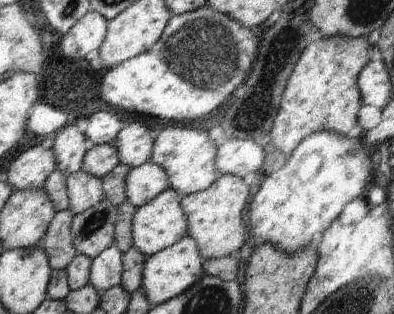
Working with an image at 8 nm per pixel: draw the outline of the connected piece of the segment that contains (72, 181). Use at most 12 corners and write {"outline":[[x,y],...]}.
{"outline":[[82,170],[67,176],[75,215],[105,198],[102,179]]}

